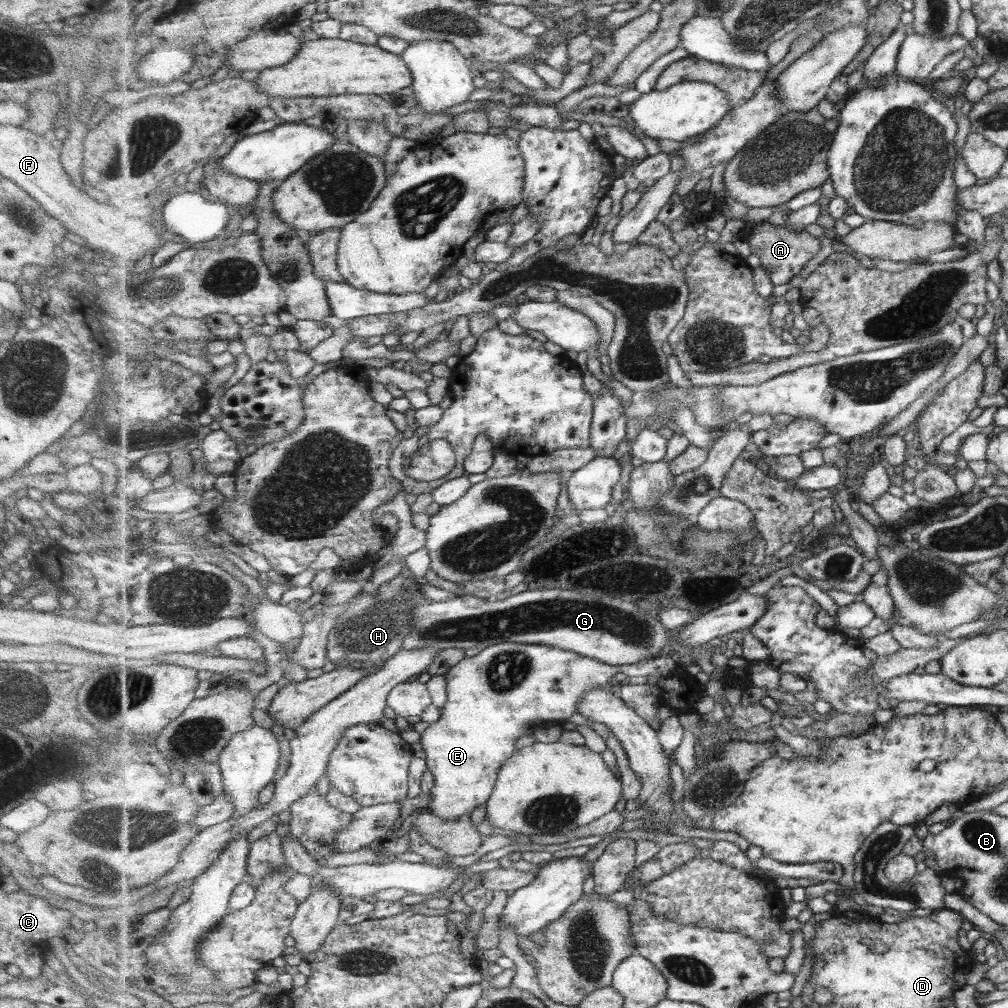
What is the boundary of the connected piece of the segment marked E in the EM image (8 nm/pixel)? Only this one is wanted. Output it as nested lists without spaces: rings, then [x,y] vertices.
[[[501,642],[472,657],[465,657],[444,676],[448,701],[440,710],[440,719],[430,723],[420,733],[420,743],[426,755],[428,770],[434,778],[434,786],[430,789],[432,801],[427,807],[443,820],[456,820],[464,814],[473,812],[492,797],[501,767],[518,751],[515,749],[517,740],[525,734],[527,724],[533,729],[563,724],[564,720],[577,714],[577,705],[585,693],[589,693],[596,686],[609,688],[615,683],[617,672],[627,677],[646,677],[655,672],[673,670],[676,666],[668,655],[642,660],[637,664],[613,666],[577,651],[521,642]]]

